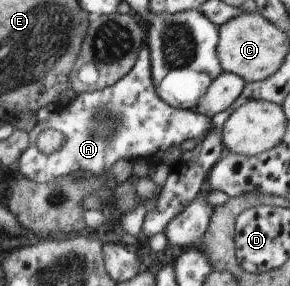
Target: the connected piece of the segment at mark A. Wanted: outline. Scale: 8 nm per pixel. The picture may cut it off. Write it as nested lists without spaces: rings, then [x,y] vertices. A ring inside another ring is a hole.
[[[147,47],[142,48],[135,67],[118,83],[111,87],[80,93],[71,102],[64,102],[56,107],[45,121],[38,121],[28,133],[28,148],[19,156],[17,164],[22,176],[37,183],[47,183],[66,175],[79,177],[99,177],[111,170],[117,160],[145,160],[149,168],[162,163],[163,155],[171,146],[179,147],[185,140],[201,141],[213,128],[211,117],[204,116],[191,109],[175,109],[167,105],[156,94],[151,79],[150,53]],[[53,129],[63,135],[63,144],[52,154],[42,154],[37,150],[36,139],[40,132]]]

